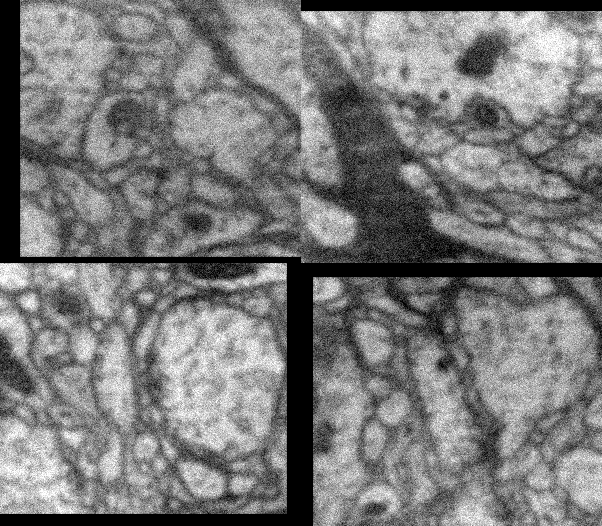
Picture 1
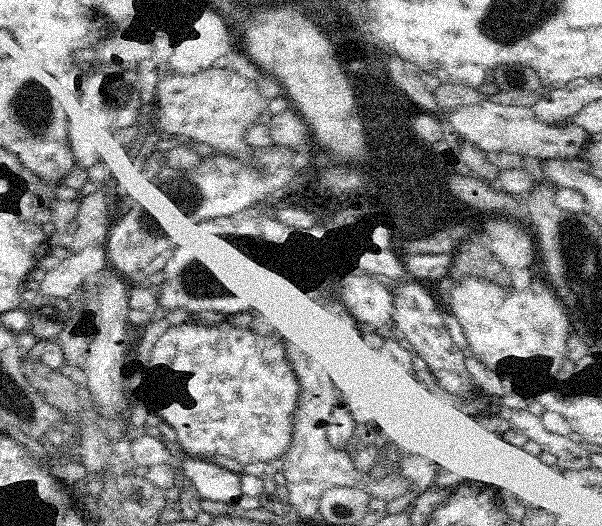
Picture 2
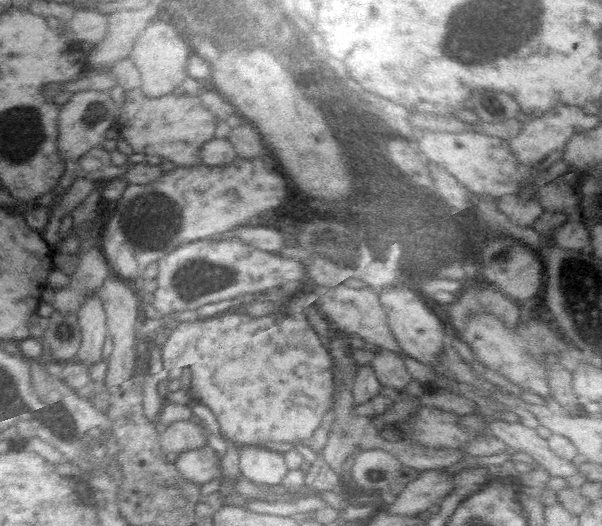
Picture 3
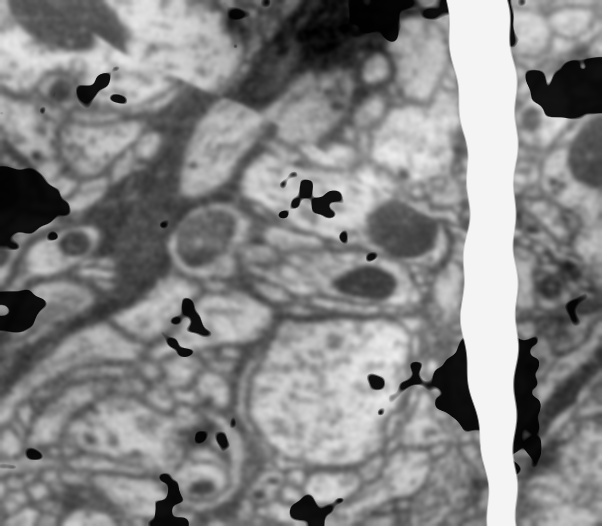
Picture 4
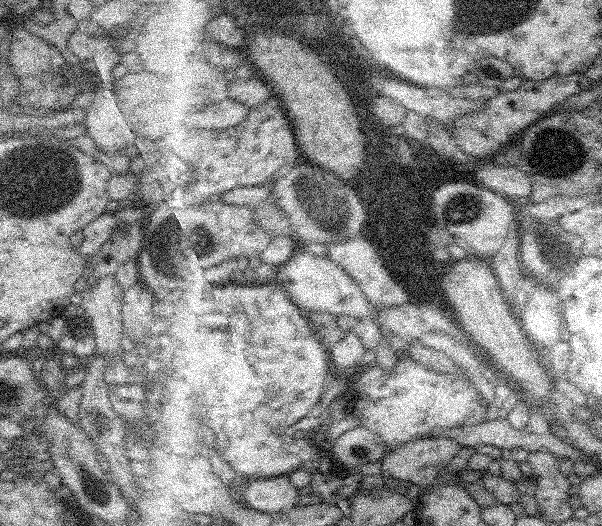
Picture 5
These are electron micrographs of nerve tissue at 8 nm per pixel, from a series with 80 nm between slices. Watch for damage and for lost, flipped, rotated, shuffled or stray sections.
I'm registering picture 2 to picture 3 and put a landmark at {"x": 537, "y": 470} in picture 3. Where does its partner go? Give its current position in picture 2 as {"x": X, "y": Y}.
{"x": 532, "y": 446}

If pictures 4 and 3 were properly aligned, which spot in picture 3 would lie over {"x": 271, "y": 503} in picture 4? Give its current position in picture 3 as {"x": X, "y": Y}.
{"x": 319, "y": 486}

